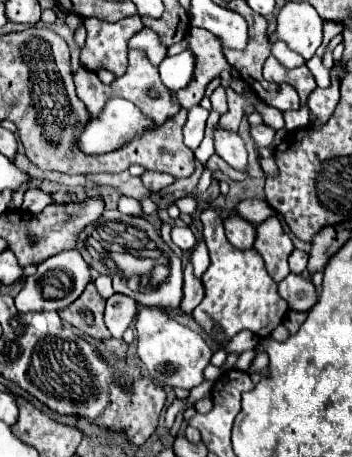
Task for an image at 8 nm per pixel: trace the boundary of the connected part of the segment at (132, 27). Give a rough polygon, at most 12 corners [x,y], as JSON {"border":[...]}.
{"border":[[139,16],[83,20],[81,66],[115,76],[127,68],[127,42]]}

